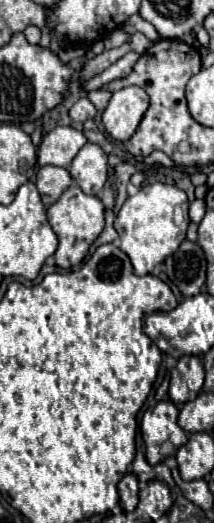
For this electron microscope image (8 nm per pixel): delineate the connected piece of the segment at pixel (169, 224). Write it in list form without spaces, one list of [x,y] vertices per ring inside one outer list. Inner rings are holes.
[[[166,183],[142,185],[134,197],[128,197],[116,215],[116,231],[120,235],[120,249],[130,257],[134,273],[148,275],[152,269],[174,255],[180,243],[186,239],[188,229],[188,197],[182,189]],[[176,207],[182,207],[182,219],[176,221]]]

